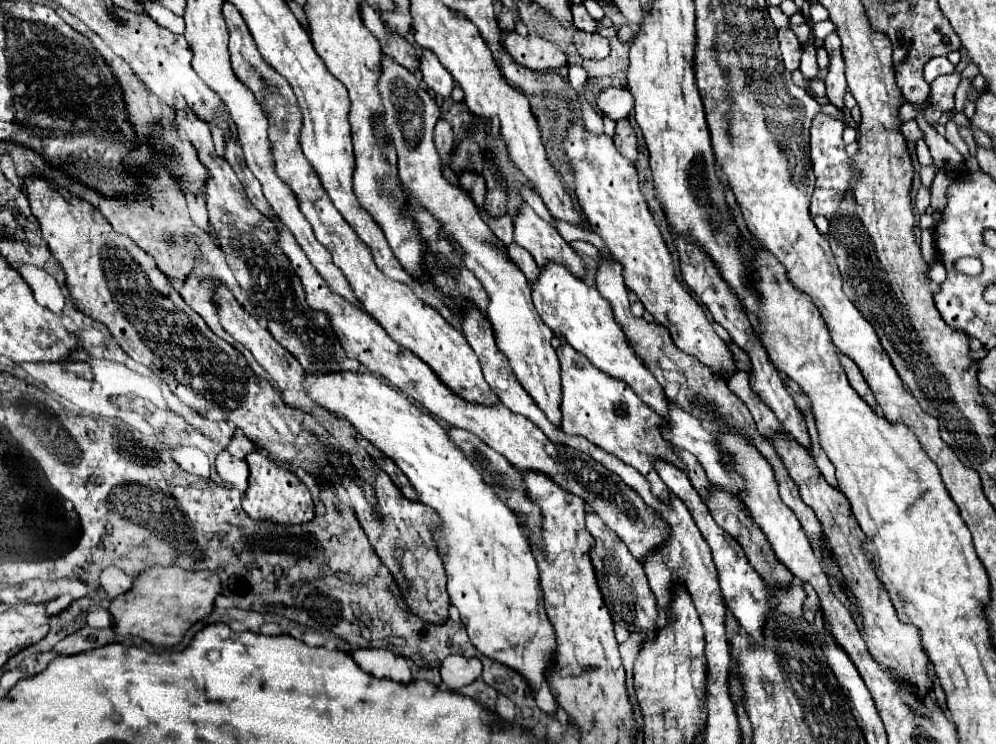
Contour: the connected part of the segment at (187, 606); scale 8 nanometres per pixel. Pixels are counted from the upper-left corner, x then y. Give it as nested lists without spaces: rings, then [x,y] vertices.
[[[152,566],[136,578],[134,586],[110,602],[114,632],[122,636],[140,636],[154,646],[176,646],[188,628],[212,614],[216,596],[222,594],[222,582],[216,572],[190,572],[178,566]]]

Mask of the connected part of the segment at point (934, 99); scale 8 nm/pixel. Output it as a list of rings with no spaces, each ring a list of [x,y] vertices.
[[[952,72],[952,74],[946,74],[946,76],[938,76],[932,84],[930,84],[930,104],[940,110],[940,112],[946,112],[946,110],[952,110],[954,108],[954,92],[956,92],[956,86],[960,82],[960,74],[958,72]]]

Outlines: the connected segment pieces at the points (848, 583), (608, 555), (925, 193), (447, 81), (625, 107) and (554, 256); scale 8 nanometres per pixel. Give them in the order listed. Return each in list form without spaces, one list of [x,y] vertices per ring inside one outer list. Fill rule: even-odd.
[[[842,496],[842,502],[836,500],[836,504],[832,508],[828,508],[828,516],[834,516],[834,518],[830,518],[830,528],[824,528],[824,540],[826,540],[832,556],[836,558],[840,572],[844,574],[844,586],[852,592],[852,596],[856,600],[856,604],[852,604],[852,612],[856,616],[856,624],[860,626],[862,638],[864,638],[870,654],[876,658],[876,662],[880,662],[882,668],[890,668],[902,680],[916,684],[918,692],[928,690],[932,686],[934,674],[926,666],[928,656],[922,650],[918,630],[916,630],[916,626],[900,622],[896,618],[896,610],[888,598],[888,592],[884,590],[884,584],[872,572],[872,558],[868,558],[868,554],[864,554],[864,550],[862,550],[866,538],[852,514],[852,508],[848,506],[848,500],[844,496]],[[842,522],[848,524],[846,536],[842,536],[842,528],[834,528],[834,524],[842,524]],[[830,536],[832,536],[832,540],[830,540]]]
[[[596,512],[586,514],[586,530],[594,538],[594,546],[590,548],[590,558],[592,558],[592,566],[596,572],[600,592],[604,596],[604,604],[608,606],[612,620],[624,624],[630,632],[632,630],[640,630],[640,632],[656,630],[656,618],[658,618],[656,596],[652,594],[648,586],[648,578],[644,574],[642,564],[636,558],[632,558],[628,546],[620,540],[616,532],[604,526],[604,522],[598,518]]]
[[[920,186],[920,188],[918,188],[918,194],[916,194],[916,200],[914,200],[914,204],[916,204],[916,210],[918,210],[918,214],[924,214],[924,212],[926,212],[926,208],[930,206],[930,188],[924,188],[924,186]]]
[[[430,50],[420,52],[420,72],[424,76],[424,82],[444,100],[452,96],[454,90],[454,78],[452,74],[438,62],[438,58]]]
[[[606,88],[598,94],[598,110],[608,114],[612,120],[628,118],[634,108],[634,98],[630,90],[622,88]]]
[[[526,202],[520,204],[518,214],[512,218],[514,224],[514,242],[526,248],[538,266],[546,262],[556,262],[568,268],[574,276],[584,276],[584,262],[568,246],[568,242],[558,234],[558,230],[542,220]]]

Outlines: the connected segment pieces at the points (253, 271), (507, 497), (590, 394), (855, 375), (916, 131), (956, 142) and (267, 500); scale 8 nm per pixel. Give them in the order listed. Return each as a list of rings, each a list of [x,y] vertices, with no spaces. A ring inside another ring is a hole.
[[[184,98],[176,100],[176,120],[182,130],[182,134],[192,142],[192,146],[198,152],[200,162],[208,170],[208,182],[206,182],[206,204],[210,222],[216,228],[220,248],[226,254],[226,262],[232,268],[238,284],[244,288],[244,294],[248,294],[250,304],[254,306],[256,314],[262,318],[266,316],[270,334],[286,346],[288,352],[292,352],[304,370],[314,374],[324,372],[358,372],[360,362],[350,360],[334,334],[328,316],[324,312],[316,312],[308,306],[304,290],[300,280],[296,278],[288,258],[282,254],[282,250],[276,246],[276,228],[268,216],[258,212],[244,186],[236,178],[232,166],[226,158],[218,156],[214,150],[212,134],[206,122],[202,122],[184,102]]]
[[[450,428],[448,434],[450,434],[450,438],[464,450],[464,454],[468,456],[468,460],[484,474],[484,480],[496,490],[496,494],[502,498],[502,502],[506,502],[510,510],[520,512],[520,514],[526,516],[526,522],[528,522],[528,526],[530,526],[530,530],[532,530],[532,536],[530,536],[530,538],[532,538],[534,544],[540,546],[540,544],[542,544],[542,542],[540,542],[540,510],[538,510],[534,504],[530,504],[530,500],[528,500],[528,496],[526,496],[526,492],[524,492],[524,486],[522,486],[522,482],[520,482],[518,472],[506,462],[506,458],[504,458],[502,454],[498,454],[496,450],[492,450],[490,446],[486,446],[486,444],[484,444],[480,438],[476,438],[472,432],[466,432],[466,430],[460,430],[460,428]]]
[[[562,342],[556,352],[558,352],[560,366],[562,366],[562,406],[560,406],[560,410],[562,410],[562,430],[566,434],[584,436],[588,442],[614,454],[622,462],[634,466],[650,482],[652,494],[656,494],[660,500],[668,500],[668,488],[658,478],[658,474],[652,466],[656,458],[664,458],[664,460],[676,464],[680,470],[684,470],[688,474],[688,478],[692,480],[694,488],[698,490],[698,494],[702,494],[706,498],[710,482],[708,482],[700,462],[696,462],[696,458],[692,454],[688,454],[686,450],[676,448],[662,438],[662,434],[660,434],[660,426],[664,424],[662,416],[658,416],[650,406],[644,406],[644,402],[640,402],[640,398],[634,394],[634,390],[630,386],[626,386],[622,380],[612,378],[612,376],[604,374],[602,370],[594,368],[586,356],[576,352],[566,342]]]
[[[840,354],[840,362],[842,362],[842,366],[844,366],[846,374],[848,374],[848,382],[850,382],[850,386],[860,394],[860,398],[862,398],[868,406],[872,406],[872,408],[878,410],[876,400],[874,400],[874,394],[872,394],[870,386],[866,384],[866,380],[864,380],[860,368],[858,368],[858,366],[848,358],[848,356],[844,356],[844,354]]]
[[[915,120],[903,123],[901,132],[908,142],[917,142],[924,136],[924,133],[920,130]]]
[[[948,121],[946,126],[945,138],[962,154],[965,161],[970,158],[970,151],[967,144],[961,138],[956,125]],[[954,128],[954,129],[953,129]]]
[[[250,452],[246,456],[250,466],[250,484],[242,498],[242,508],[254,520],[272,520],[280,524],[302,524],[314,518],[314,500],[308,486],[290,470],[278,466],[262,452]]]

